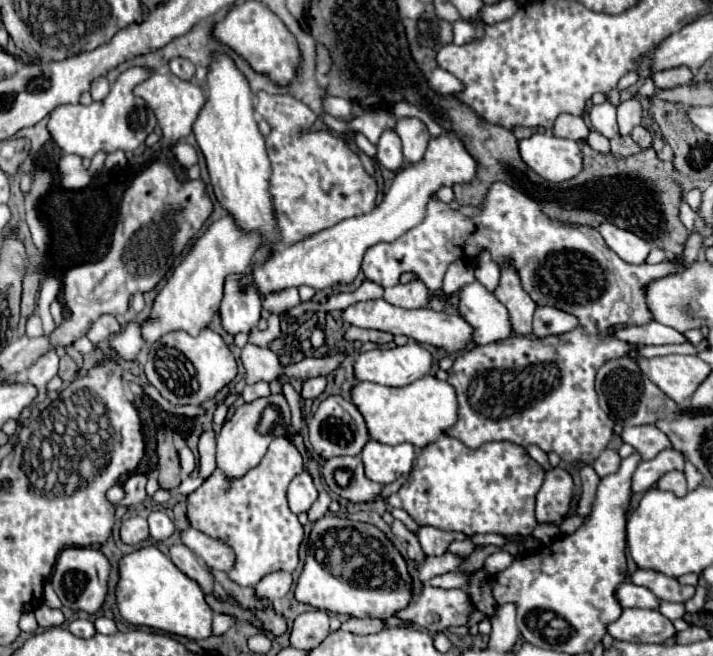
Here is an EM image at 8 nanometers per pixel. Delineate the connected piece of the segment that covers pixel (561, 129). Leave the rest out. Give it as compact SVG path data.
M559 115L553 127L553 133L557 137L567 137L567 139L575 139L575 141L585 141L589 135L589 127L585 123L583 117L575 117L575 115Z

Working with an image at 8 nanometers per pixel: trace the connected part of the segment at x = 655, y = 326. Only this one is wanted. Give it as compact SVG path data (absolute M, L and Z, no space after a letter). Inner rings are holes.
M651 321L641 327L625 327L615 333L619 339L637 345L665 345L665 343L687 343L687 337L669 325Z

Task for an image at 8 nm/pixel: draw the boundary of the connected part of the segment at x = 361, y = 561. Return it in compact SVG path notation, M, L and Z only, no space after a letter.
M325 515L313 525L309 535L305 567L297 581L295 599L337 615L389 619L401 607L409 607L415 595L407 561L381 529L369 523Z

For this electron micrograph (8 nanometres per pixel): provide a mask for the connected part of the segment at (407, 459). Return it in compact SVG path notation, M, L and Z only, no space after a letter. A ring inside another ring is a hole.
M371 439L361 451L361 459L365 463L365 475L371 481L387 485L413 469L415 447L411 443L391 447Z

